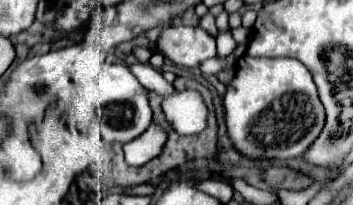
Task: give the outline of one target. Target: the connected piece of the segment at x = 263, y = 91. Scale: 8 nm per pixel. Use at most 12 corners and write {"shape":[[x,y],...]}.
{"shape":[[237,59],[225,123],[251,161],[299,157],[325,123],[309,69]]}

